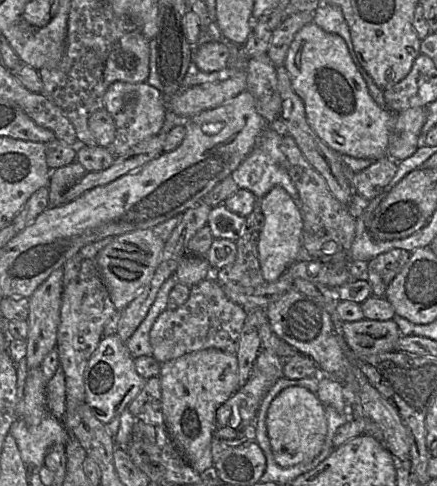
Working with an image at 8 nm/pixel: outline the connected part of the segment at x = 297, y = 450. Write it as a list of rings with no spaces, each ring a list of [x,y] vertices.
[[[289,386],[271,402],[266,416],[267,434],[276,463],[284,468],[313,460],[322,450],[327,434],[325,405],[309,389]]]

